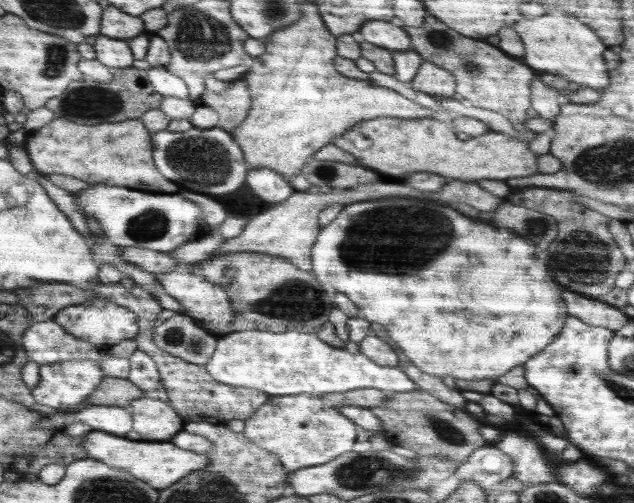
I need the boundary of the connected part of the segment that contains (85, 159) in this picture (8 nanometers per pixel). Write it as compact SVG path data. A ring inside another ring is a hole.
M55 117L41 129L27 134L25 143L35 170L43 175L67 174L87 184L127 187L146 193L181 191L157 170L152 159L153 138L140 119L88 125Z

